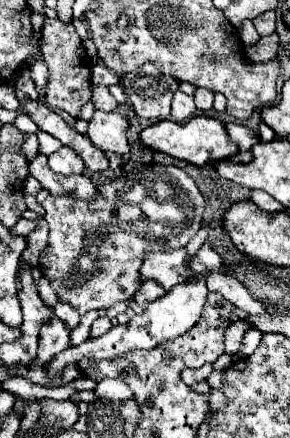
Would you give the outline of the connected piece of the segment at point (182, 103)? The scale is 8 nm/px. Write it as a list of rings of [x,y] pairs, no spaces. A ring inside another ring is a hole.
[[[177,91],[175,97],[173,97],[173,105],[171,105],[171,121],[185,123],[195,113],[197,113],[197,107],[195,107],[193,95],[185,95],[185,93]]]

